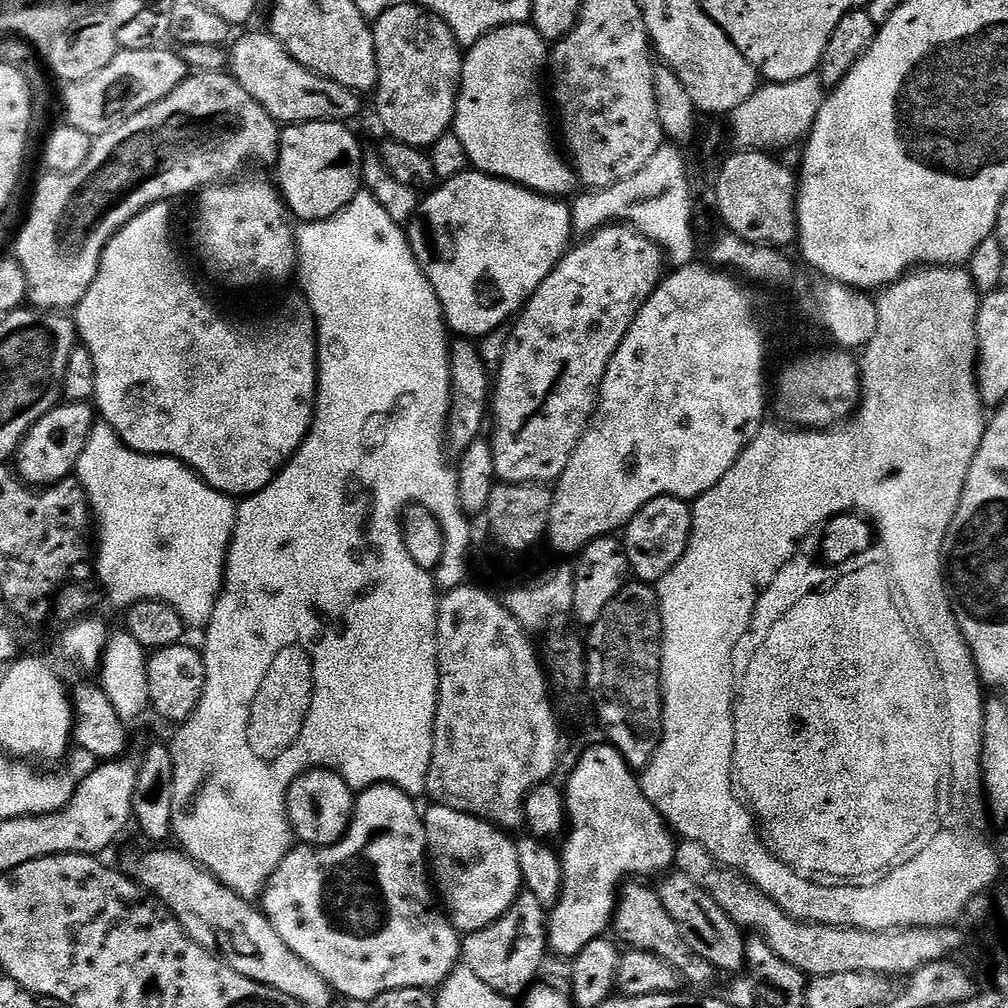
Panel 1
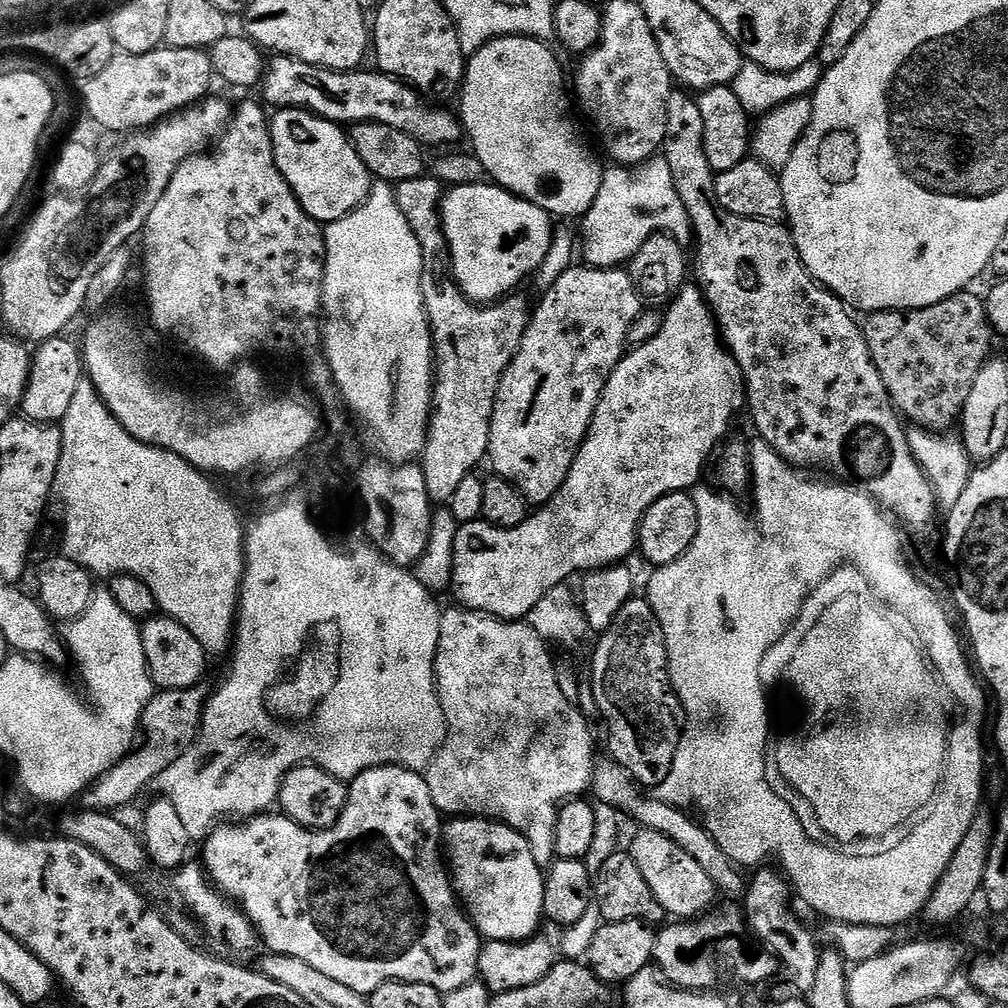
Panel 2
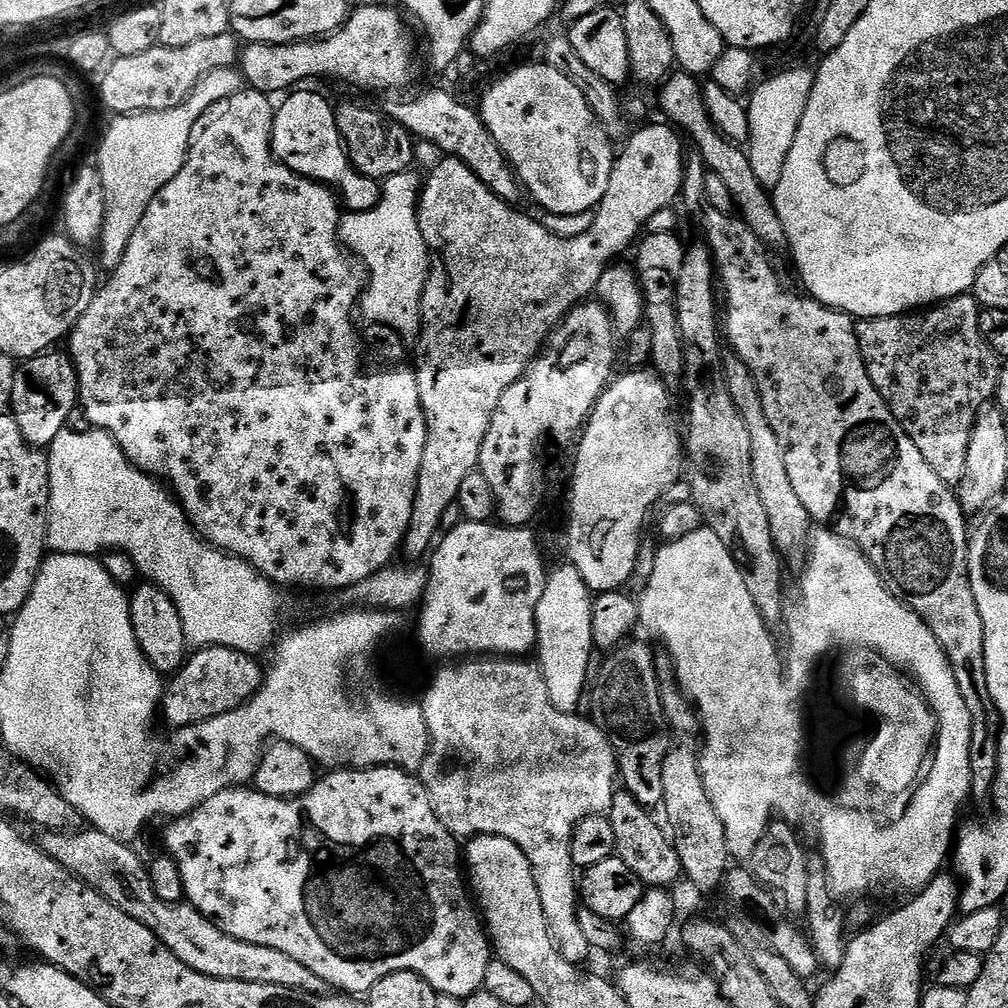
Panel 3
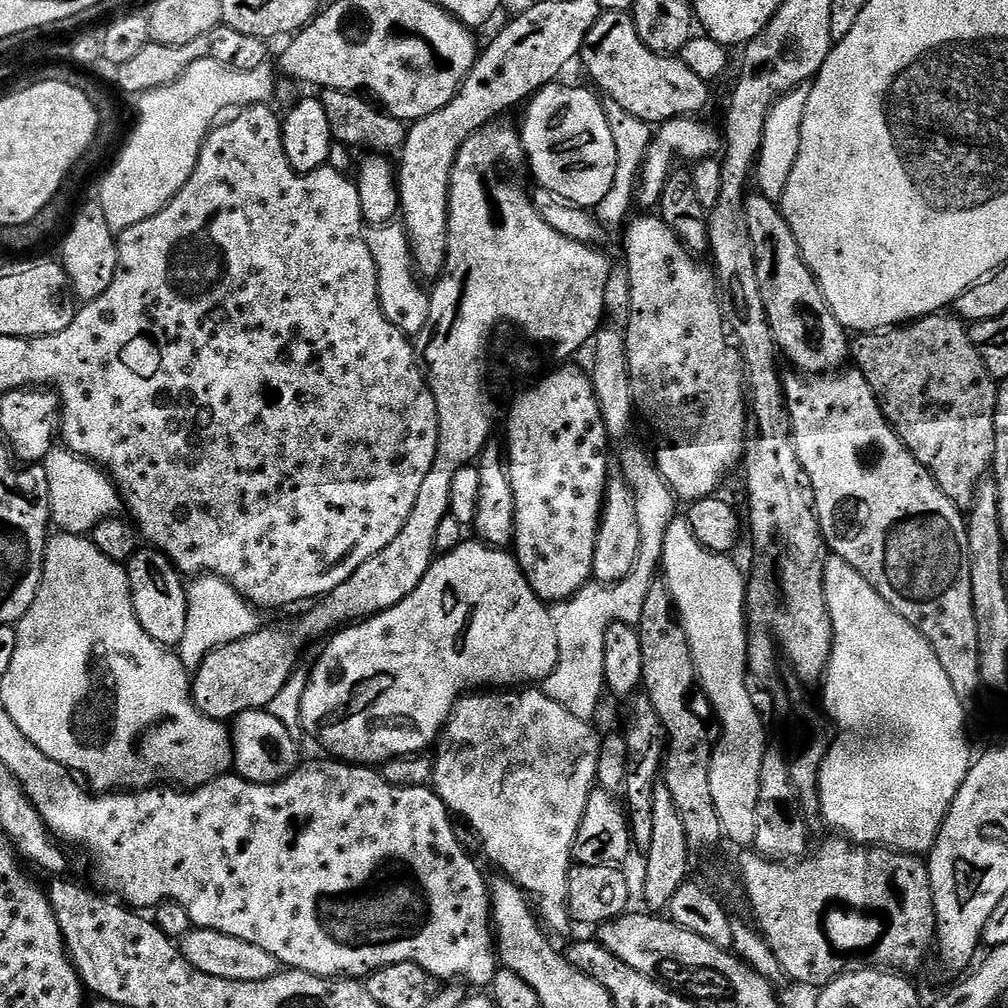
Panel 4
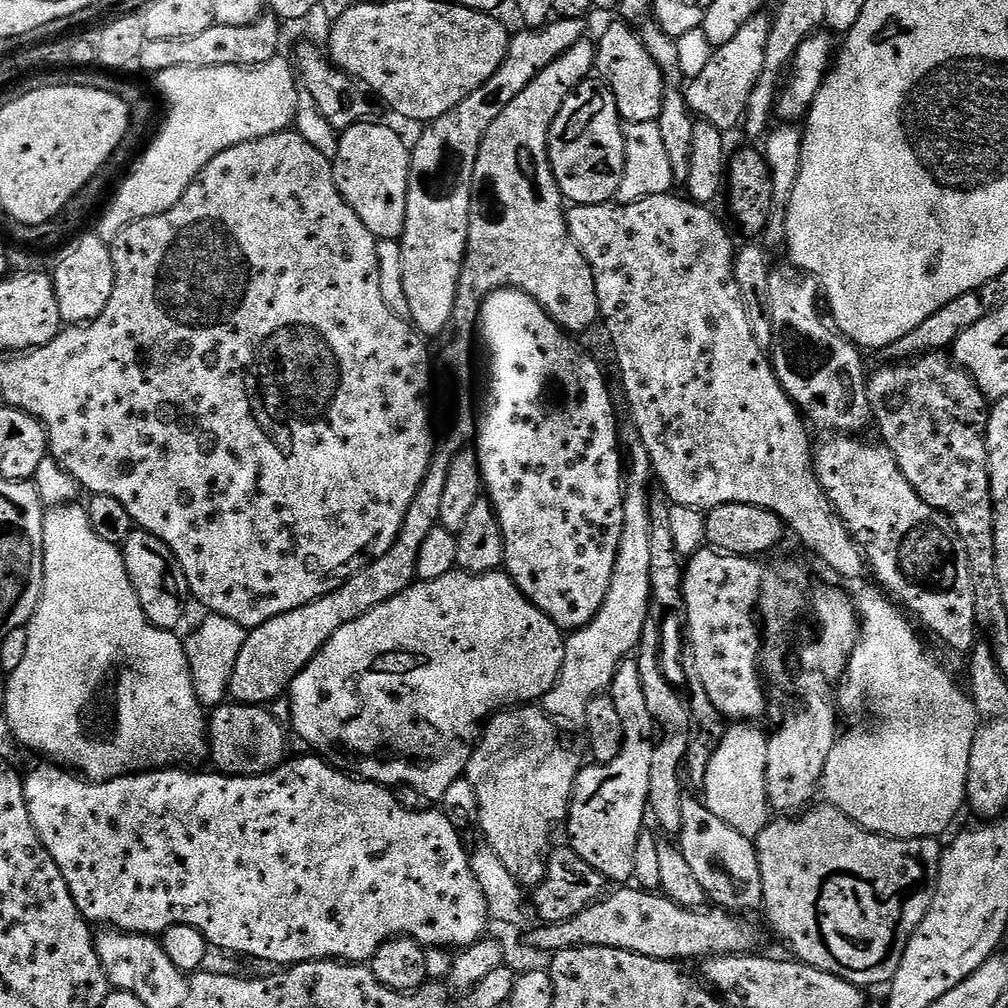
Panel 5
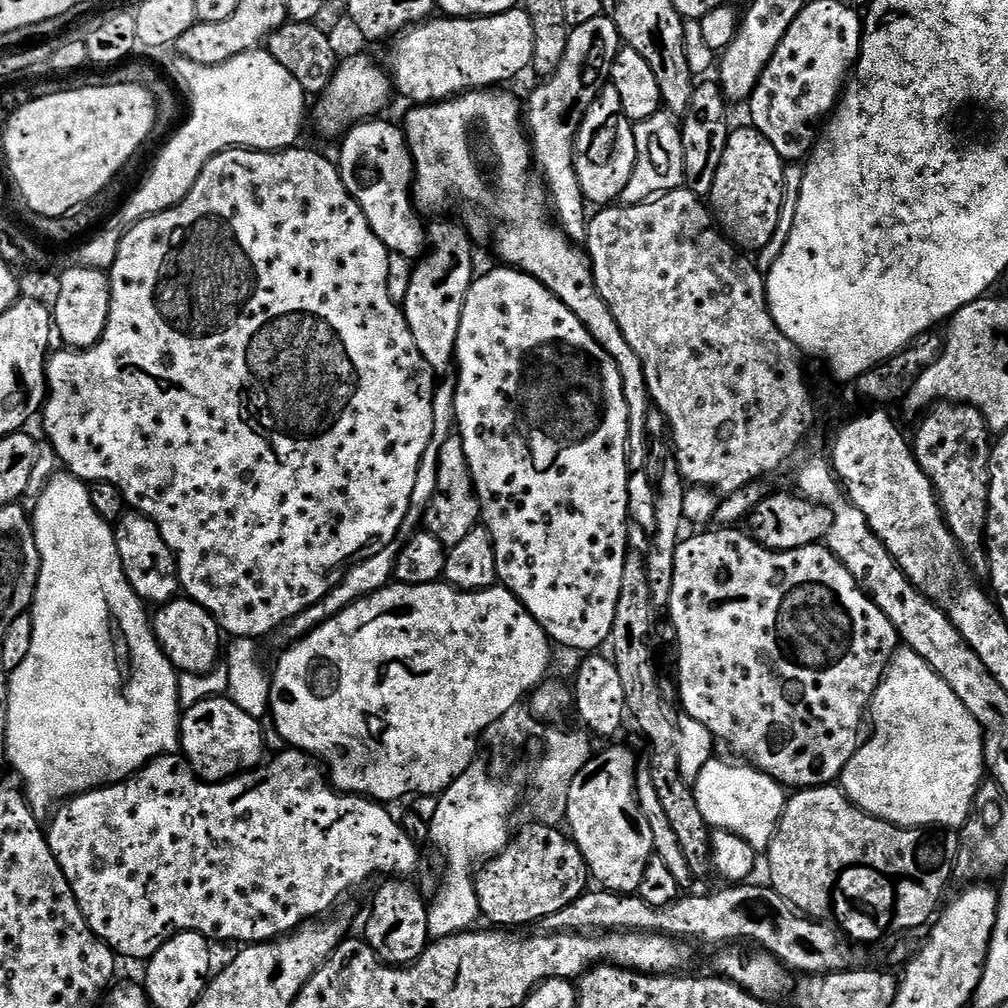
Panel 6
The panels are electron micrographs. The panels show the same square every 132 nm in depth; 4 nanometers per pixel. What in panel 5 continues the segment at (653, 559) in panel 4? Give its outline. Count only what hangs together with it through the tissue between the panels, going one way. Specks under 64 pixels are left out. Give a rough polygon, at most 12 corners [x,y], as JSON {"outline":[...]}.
{"outline":[[650,514],[622,528],[598,614],[564,641],[543,711],[586,706],[637,651],[653,603]]}

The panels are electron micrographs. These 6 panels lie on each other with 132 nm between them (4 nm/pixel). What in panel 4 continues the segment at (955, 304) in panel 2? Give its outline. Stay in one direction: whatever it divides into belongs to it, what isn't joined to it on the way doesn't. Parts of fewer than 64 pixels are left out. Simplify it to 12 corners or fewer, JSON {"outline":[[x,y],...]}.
{"outline":[[955,314],[850,356],[910,454],[971,509],[998,384]]}

